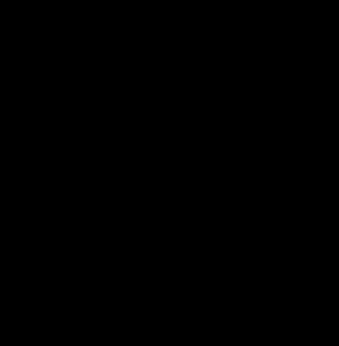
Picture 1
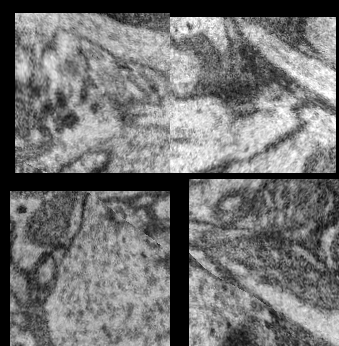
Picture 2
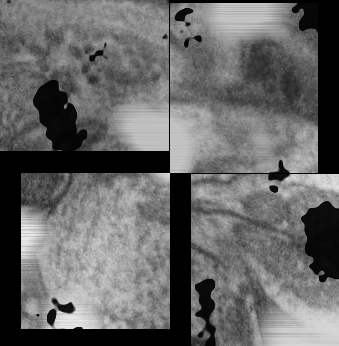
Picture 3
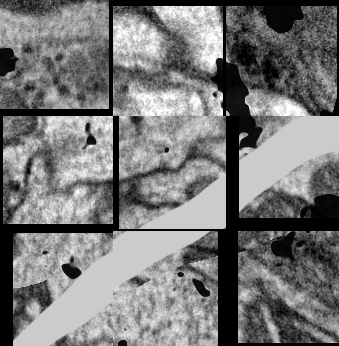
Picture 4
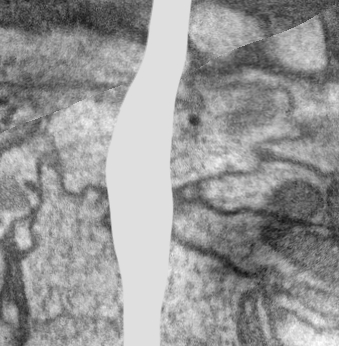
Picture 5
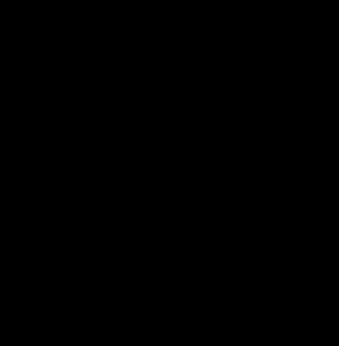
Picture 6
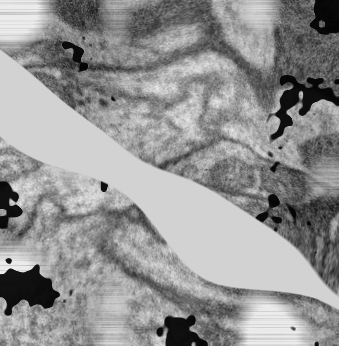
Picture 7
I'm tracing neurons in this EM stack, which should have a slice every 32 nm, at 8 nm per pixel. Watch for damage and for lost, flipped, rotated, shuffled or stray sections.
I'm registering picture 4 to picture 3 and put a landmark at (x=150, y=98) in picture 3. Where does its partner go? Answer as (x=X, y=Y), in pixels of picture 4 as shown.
(x=123, y=113)

